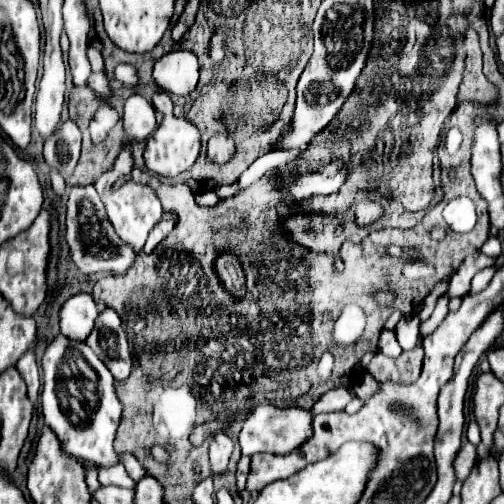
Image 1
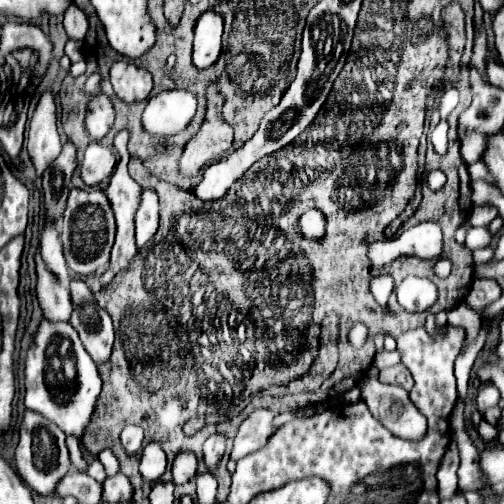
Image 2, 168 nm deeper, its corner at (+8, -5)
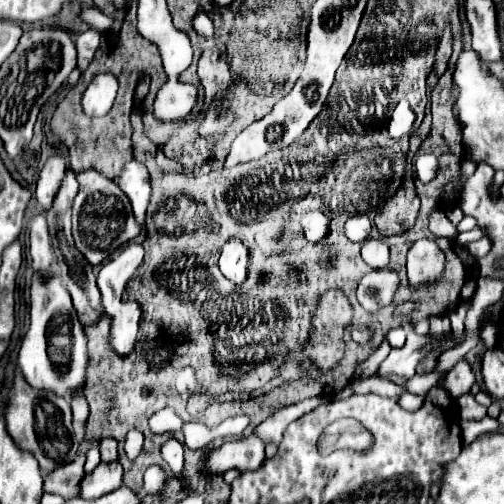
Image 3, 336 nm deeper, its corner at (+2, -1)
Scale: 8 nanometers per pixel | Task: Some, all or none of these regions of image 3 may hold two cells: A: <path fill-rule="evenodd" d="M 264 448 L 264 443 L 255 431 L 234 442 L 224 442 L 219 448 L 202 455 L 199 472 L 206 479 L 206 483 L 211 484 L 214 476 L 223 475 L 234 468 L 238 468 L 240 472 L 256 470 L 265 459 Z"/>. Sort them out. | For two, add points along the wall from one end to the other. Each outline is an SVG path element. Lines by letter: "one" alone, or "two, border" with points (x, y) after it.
A: one

